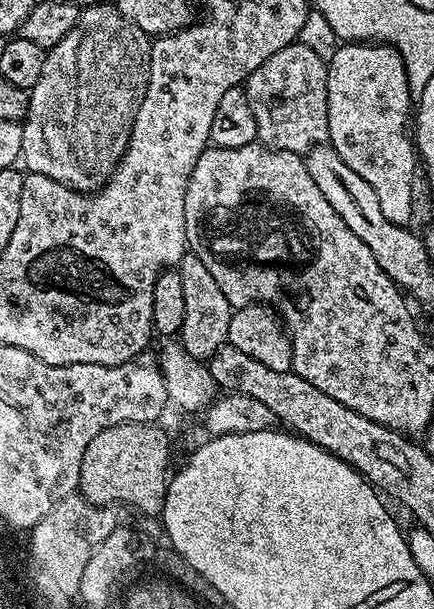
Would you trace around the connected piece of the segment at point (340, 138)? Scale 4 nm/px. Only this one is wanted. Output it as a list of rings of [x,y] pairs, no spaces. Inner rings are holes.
[[[353,41],[337,44],[332,58],[327,58],[328,78],[328,141],[342,155],[346,167],[351,167],[357,175],[362,175],[370,187],[374,187],[374,195],[378,195],[378,207],[382,207],[382,215],[395,225],[411,226],[412,192],[416,189],[416,173],[418,177],[418,154],[413,138],[410,136],[410,114],[414,109],[414,94],[408,85],[408,76],[404,60],[391,45],[383,43],[365,43]]]

